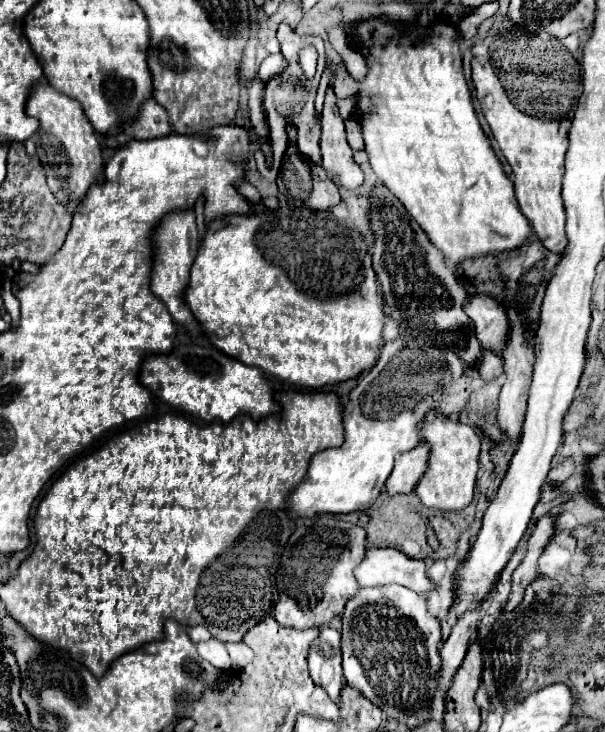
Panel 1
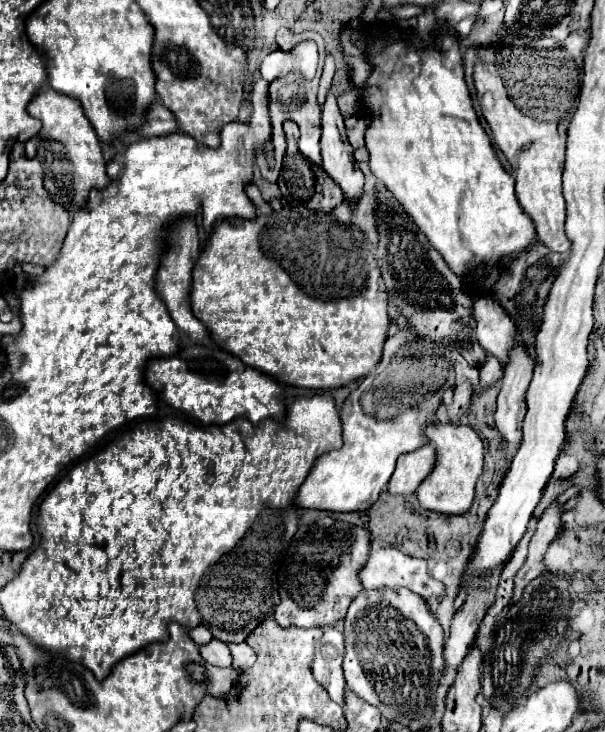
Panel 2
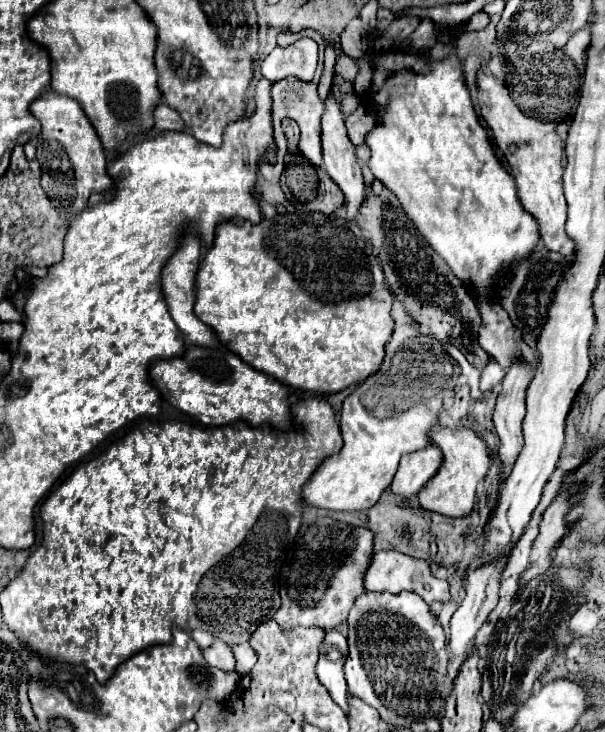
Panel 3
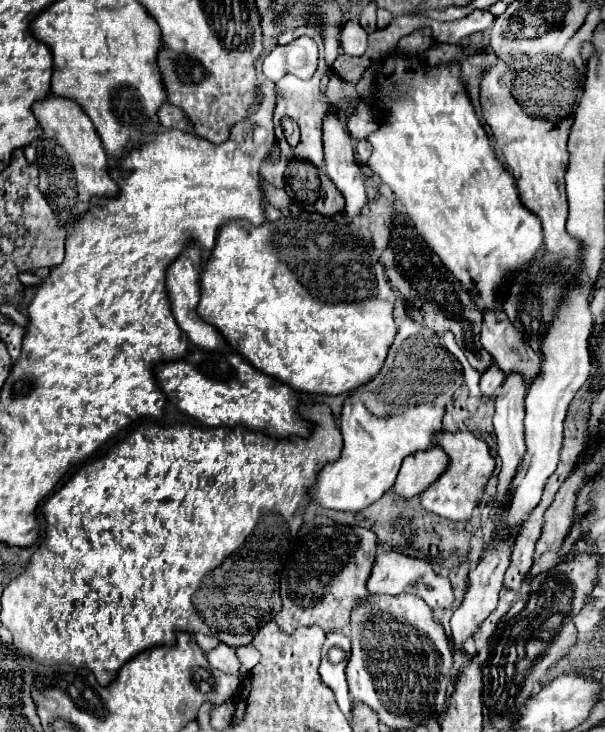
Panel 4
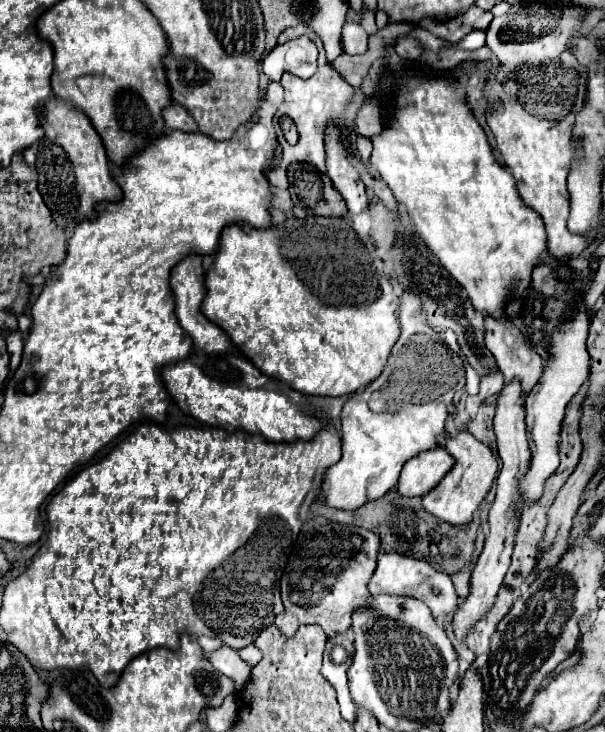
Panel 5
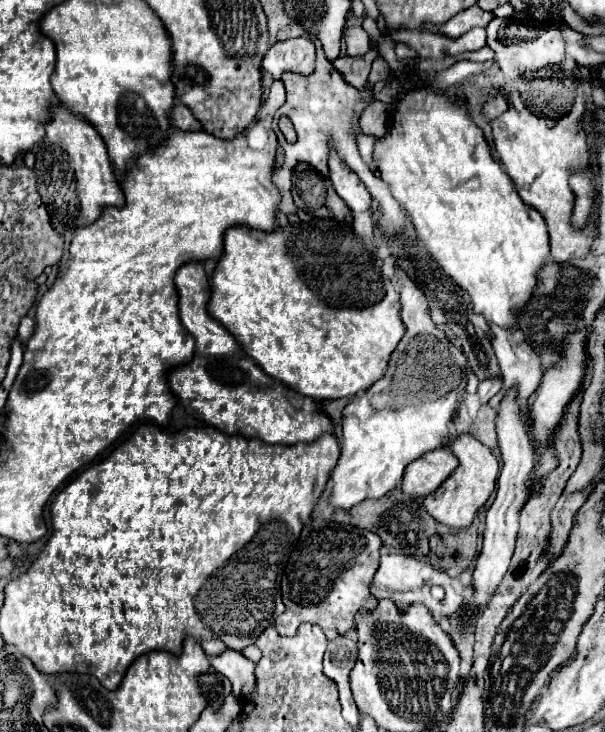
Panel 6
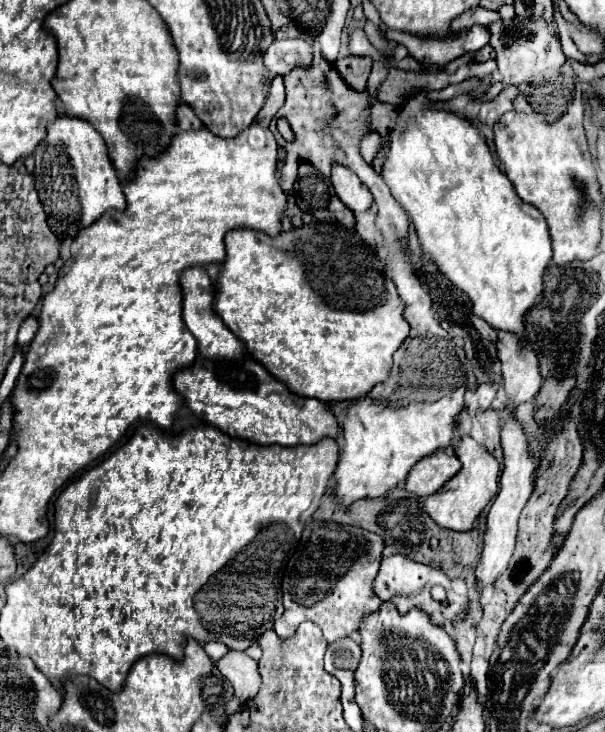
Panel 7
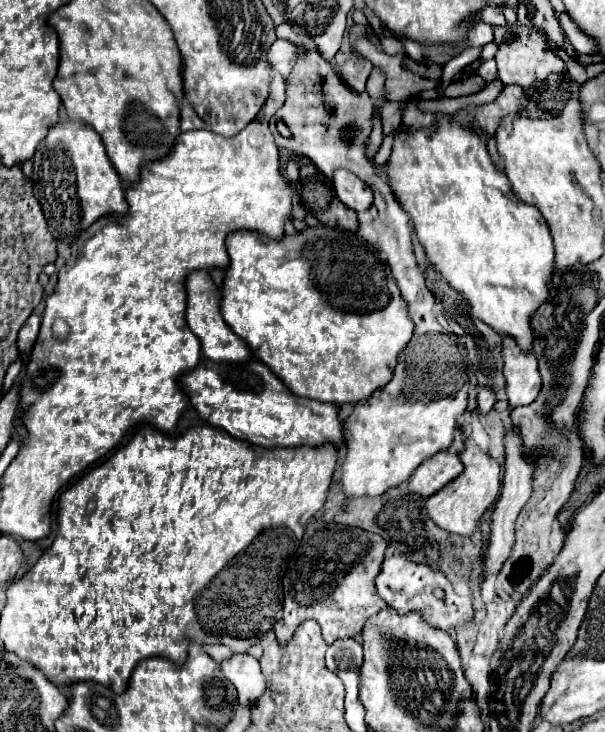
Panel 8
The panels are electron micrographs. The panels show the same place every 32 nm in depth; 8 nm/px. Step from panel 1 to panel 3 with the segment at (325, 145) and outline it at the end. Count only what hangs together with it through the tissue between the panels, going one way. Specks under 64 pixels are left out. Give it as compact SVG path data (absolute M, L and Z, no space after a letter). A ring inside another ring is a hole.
M328 98L326 102L326 112L322 116L322 152L324 152L324 172L338 184L338 188L344 192L346 196L346 210L348 210L348 218L352 220L356 216L356 212L360 210L360 206L366 202L366 186L364 186L364 176L362 170L356 162L356 154L354 154L354 144L348 138L348 130L344 126L344 114L338 108L338 104Z

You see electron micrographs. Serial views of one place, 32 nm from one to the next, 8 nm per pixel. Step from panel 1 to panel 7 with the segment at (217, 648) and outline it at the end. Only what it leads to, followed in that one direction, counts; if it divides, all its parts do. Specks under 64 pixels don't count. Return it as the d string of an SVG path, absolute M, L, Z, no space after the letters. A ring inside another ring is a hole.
M228 652L222 660L216 662L216 666L232 682L240 704L256 698L262 680L258 672L258 662L254 658L250 658L246 652Z

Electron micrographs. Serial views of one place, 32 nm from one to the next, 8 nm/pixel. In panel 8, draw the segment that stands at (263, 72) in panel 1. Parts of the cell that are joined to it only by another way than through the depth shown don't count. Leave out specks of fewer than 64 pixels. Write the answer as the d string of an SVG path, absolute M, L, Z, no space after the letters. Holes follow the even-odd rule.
M278 38L272 44L270 52L268 52L270 66L288 80L288 76L292 74L292 68L294 68L294 60L296 60L296 48L294 48L294 44L288 42L288 40Z

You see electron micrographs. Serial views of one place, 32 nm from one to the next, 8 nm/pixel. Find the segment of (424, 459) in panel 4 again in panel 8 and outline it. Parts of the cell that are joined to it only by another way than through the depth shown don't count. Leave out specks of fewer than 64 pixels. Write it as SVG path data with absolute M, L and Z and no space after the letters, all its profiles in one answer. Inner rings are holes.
M446 450L438 452L436 456L420 464L420 468L416 468L410 478L410 490L422 498L430 498L440 488L456 480L460 472L464 472L464 464L460 462L458 454Z

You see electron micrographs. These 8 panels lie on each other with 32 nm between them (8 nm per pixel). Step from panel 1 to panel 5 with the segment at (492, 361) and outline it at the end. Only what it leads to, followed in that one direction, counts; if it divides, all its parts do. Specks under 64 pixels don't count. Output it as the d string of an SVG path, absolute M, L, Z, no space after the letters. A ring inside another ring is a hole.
M500 372L488 374L488 376L484 376L484 378L480 380L480 392L478 392L478 396L480 396L482 402L486 402L490 396L498 394L502 388L504 388L504 378L502 378L502 374L500 374Z

